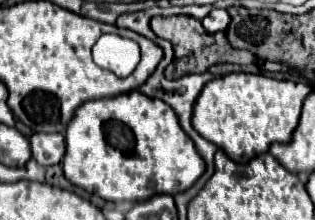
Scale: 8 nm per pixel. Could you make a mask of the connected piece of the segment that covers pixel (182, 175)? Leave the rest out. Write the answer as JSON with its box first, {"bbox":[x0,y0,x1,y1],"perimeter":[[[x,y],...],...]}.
{"bbox":[65,90,205,202],"perimeter":[[[137,90],[85,102],[67,126],[65,144],[65,178],[109,202],[141,202],[157,194],[173,196],[191,188],[205,172],[205,162],[183,132],[177,114],[165,102]]]}

